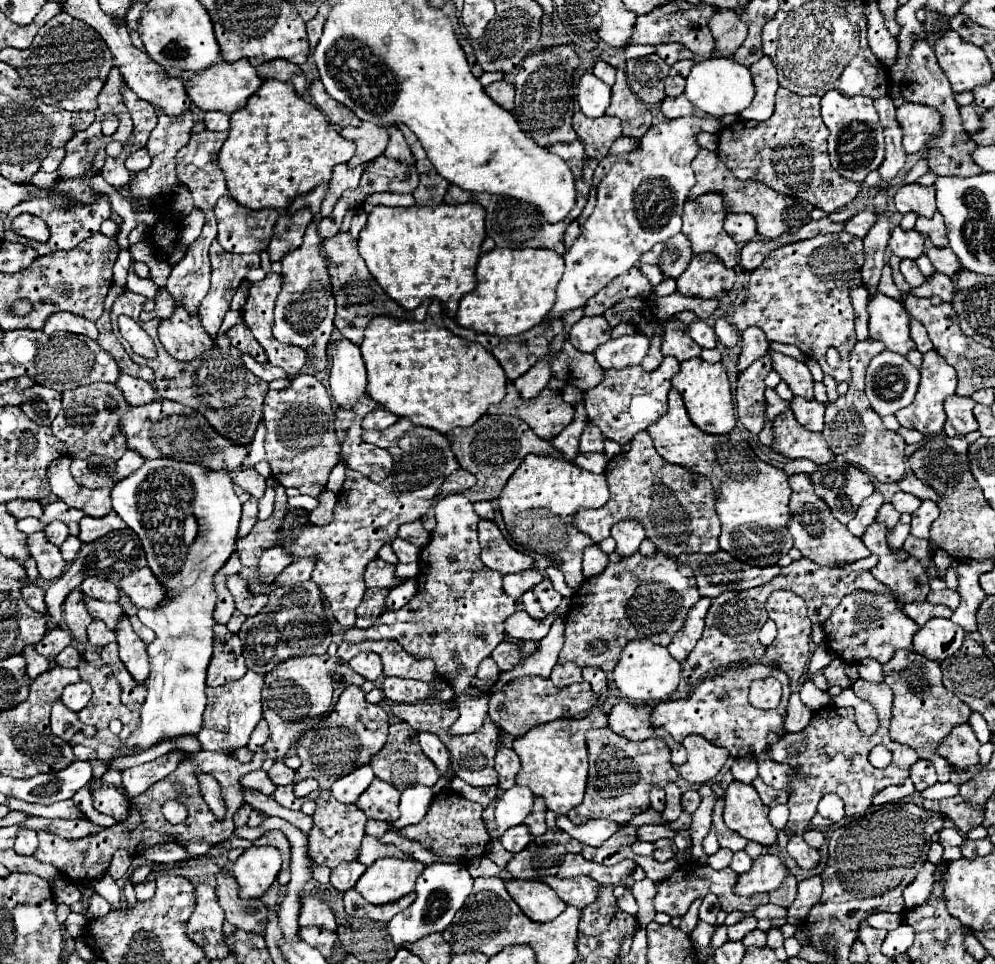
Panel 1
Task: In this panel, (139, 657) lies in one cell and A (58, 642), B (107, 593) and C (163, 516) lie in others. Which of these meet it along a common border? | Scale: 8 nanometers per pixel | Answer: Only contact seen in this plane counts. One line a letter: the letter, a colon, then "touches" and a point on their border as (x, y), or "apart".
A: apart
B: apart
C: touches (149, 664)

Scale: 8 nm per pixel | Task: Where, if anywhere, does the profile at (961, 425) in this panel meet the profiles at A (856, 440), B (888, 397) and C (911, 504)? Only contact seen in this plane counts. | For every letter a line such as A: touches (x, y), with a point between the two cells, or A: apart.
A: apart
B: apart
C: apart

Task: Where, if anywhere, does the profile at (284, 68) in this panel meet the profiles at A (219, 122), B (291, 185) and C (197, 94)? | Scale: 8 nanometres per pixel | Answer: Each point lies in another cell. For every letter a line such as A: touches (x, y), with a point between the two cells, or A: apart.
A: apart
B: touches (286, 82)
C: touches (258, 75)

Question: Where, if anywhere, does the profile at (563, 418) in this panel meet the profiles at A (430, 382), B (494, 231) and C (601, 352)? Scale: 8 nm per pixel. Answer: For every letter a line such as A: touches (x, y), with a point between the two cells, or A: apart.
A: touches (500, 401)
B: apart
C: apart

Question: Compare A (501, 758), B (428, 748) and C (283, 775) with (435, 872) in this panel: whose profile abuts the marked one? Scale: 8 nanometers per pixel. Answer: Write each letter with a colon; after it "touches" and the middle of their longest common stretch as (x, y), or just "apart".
A: apart
B: apart
C: apart

